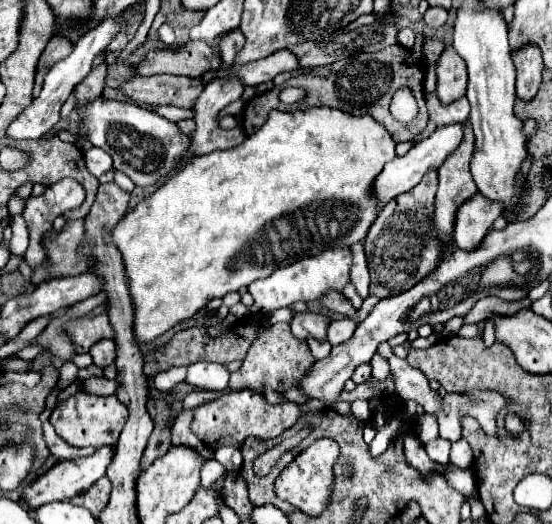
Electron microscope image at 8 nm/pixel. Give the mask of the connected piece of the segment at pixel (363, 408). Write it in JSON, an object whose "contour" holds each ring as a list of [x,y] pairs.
{"contour":[[[355,400],[355,402],[351,404],[351,414],[353,414],[357,420],[361,420],[361,422],[369,422],[369,420],[373,418],[373,412],[371,412],[367,400]]]}

